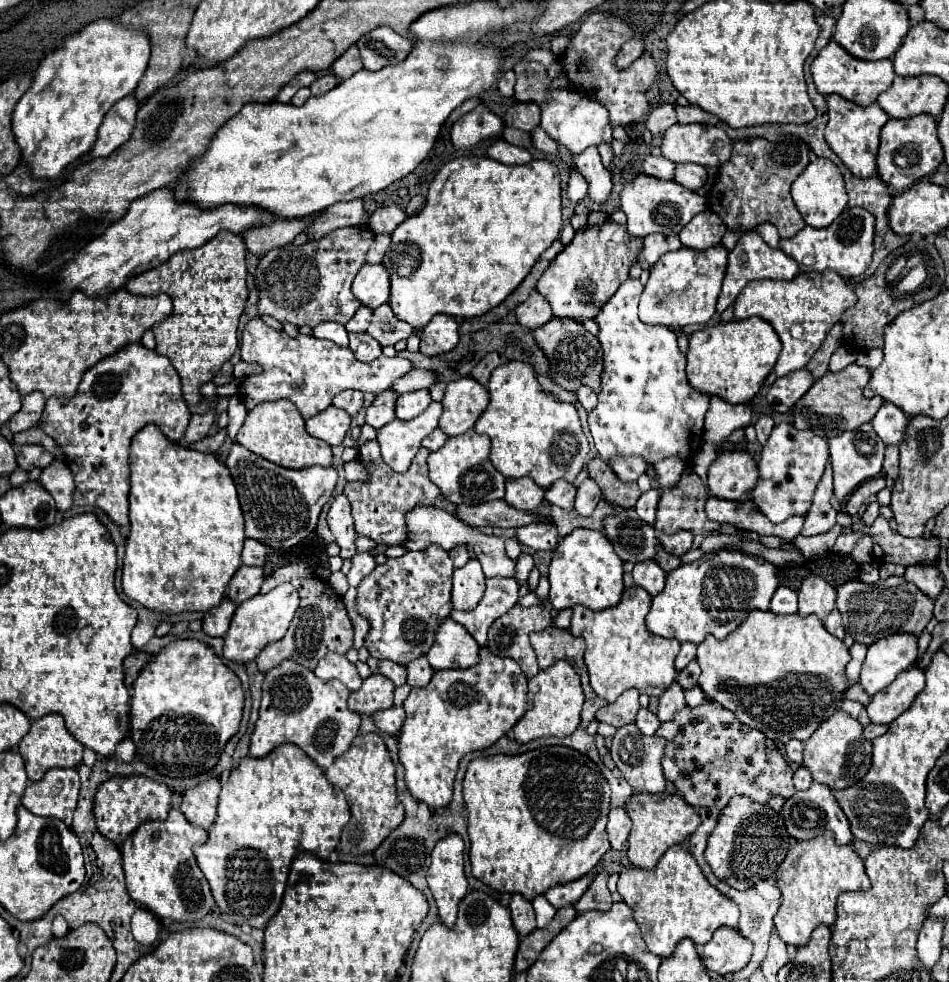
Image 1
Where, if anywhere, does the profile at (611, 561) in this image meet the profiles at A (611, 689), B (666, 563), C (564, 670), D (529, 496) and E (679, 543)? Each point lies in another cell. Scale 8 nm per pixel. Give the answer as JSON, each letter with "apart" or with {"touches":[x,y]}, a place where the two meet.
{"A":{"touches":[600,609]},"B":"apart","C":"apart","D":"apart","E":"apart"}

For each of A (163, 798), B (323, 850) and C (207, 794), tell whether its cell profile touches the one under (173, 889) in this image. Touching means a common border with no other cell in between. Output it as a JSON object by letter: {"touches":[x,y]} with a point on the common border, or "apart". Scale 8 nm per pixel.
{"A":{"touches":[146,823]},"B":{"touches":[198,865]},"C":{"touches":[191,822]}}

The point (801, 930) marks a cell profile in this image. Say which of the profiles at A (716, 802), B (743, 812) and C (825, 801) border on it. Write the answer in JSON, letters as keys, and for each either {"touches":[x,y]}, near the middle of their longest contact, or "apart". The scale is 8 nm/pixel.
{"A":"apart","B":{"touches":[781,862]},"C":{"touches":[823,833]}}

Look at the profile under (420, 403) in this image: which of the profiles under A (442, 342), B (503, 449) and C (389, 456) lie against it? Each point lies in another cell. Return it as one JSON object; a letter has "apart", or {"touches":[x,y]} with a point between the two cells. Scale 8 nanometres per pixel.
{"A":"apart","B":"apart","C":{"touches":[415,416]}}

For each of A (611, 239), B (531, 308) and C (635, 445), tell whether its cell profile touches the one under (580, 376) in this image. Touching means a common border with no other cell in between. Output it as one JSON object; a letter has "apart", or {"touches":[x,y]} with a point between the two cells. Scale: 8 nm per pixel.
{"A":{"touches":[567,318]},"B":{"touches":[543,324]},"C":{"touches":[603,362]}}

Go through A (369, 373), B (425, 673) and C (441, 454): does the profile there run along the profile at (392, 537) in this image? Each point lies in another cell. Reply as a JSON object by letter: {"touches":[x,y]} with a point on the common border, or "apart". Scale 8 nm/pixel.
{"A":"apart","B":"apart","C":{"touches":[428,475]}}

